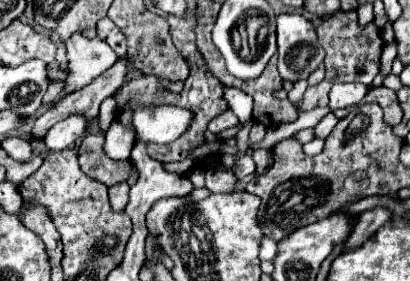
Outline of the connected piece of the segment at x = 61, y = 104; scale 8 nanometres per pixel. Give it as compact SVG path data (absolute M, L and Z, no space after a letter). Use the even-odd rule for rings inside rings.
M120 57L106 73L102 73L100 77L96 77L90 85L86 85L84 89L78 89L78 91L66 95L64 99L56 101L44 115L40 115L34 121L30 137L32 139L42 139L52 125L56 125L58 121L62 121L68 115L80 113L86 119L98 117L100 103L106 97L112 97L124 85L130 65L132 63L130 63L128 57Z

